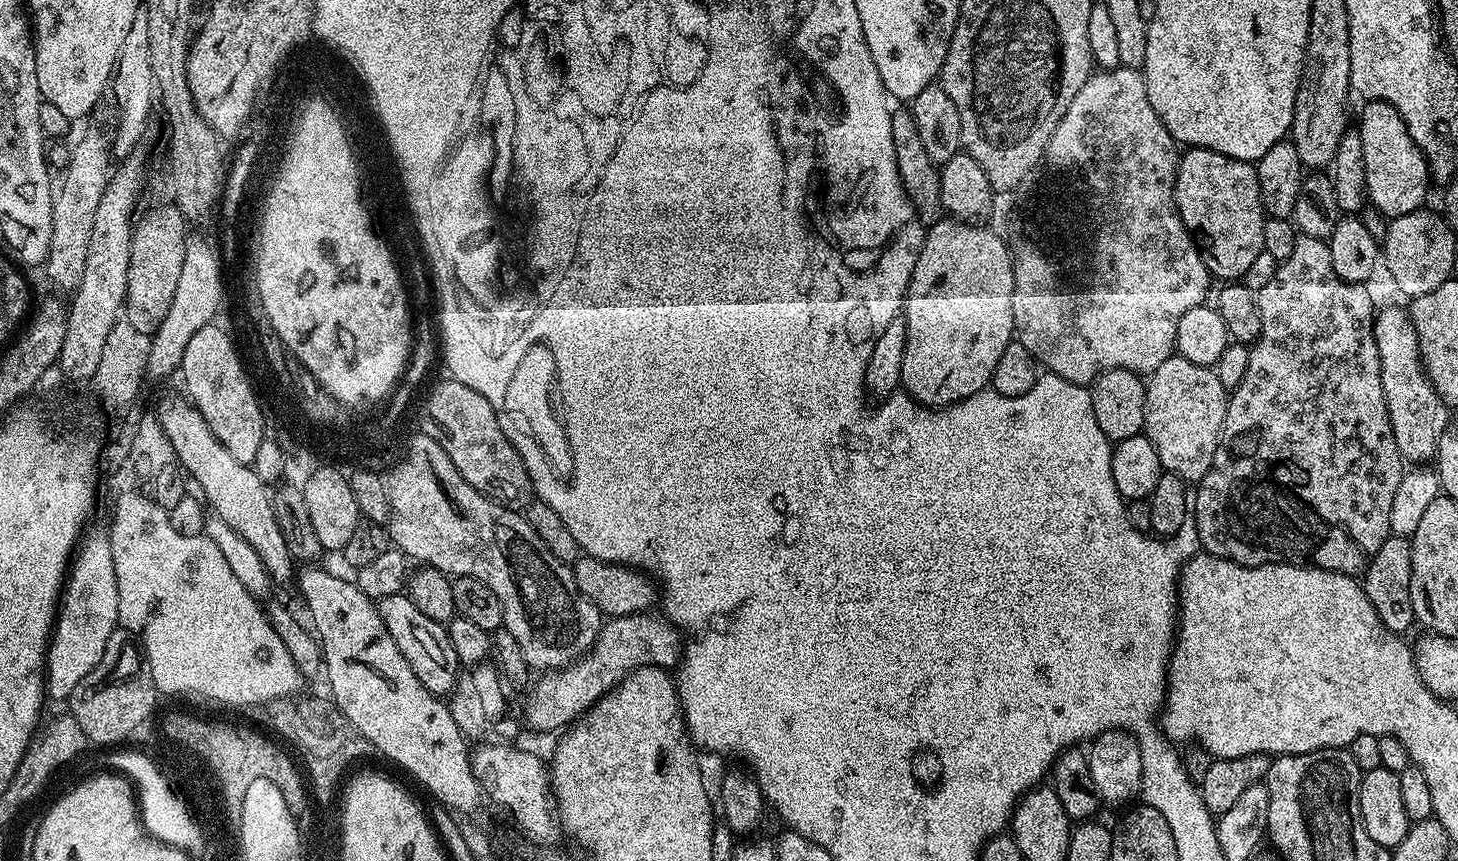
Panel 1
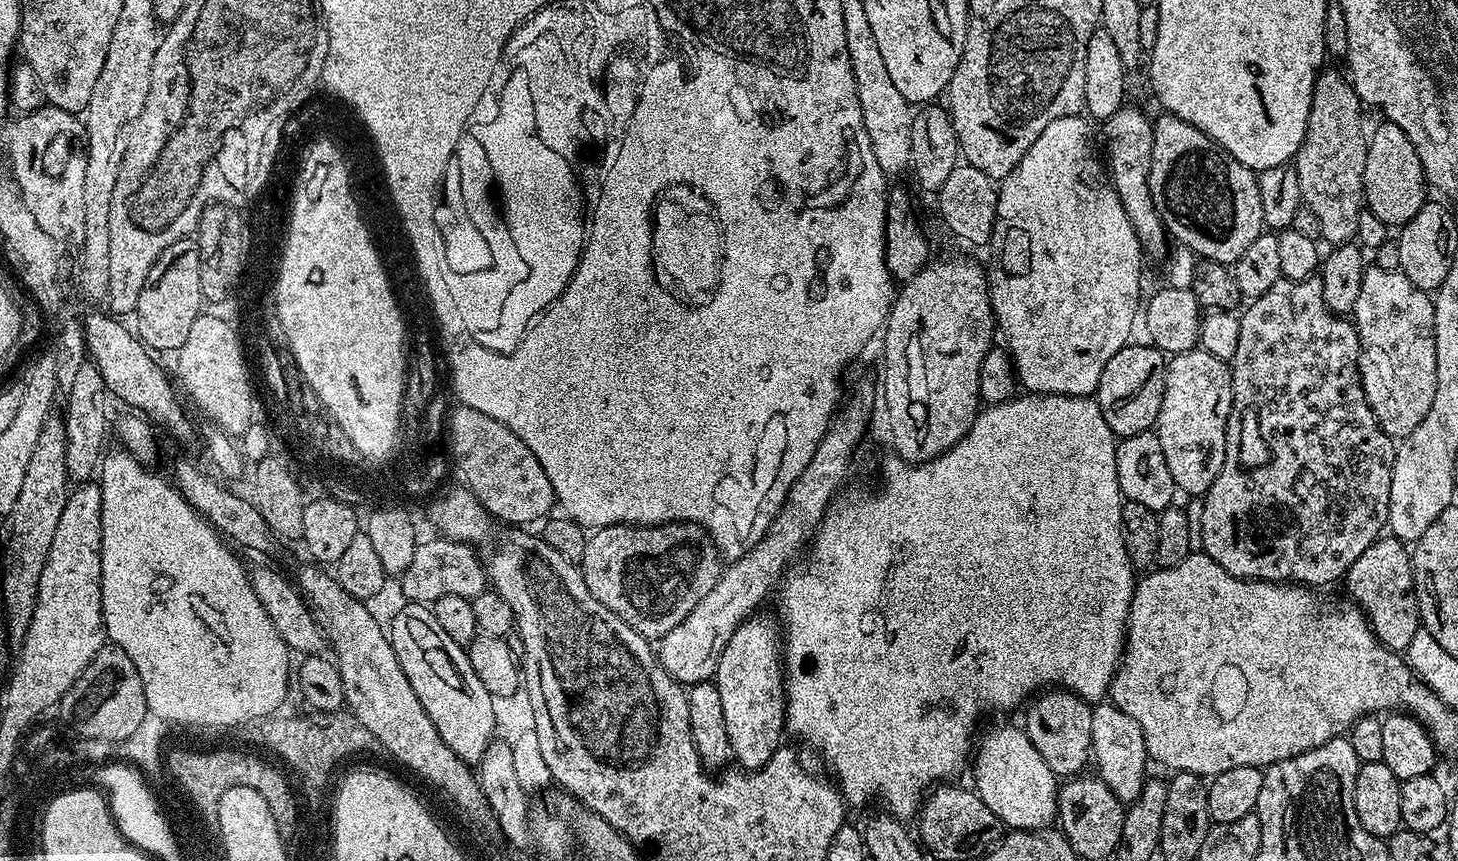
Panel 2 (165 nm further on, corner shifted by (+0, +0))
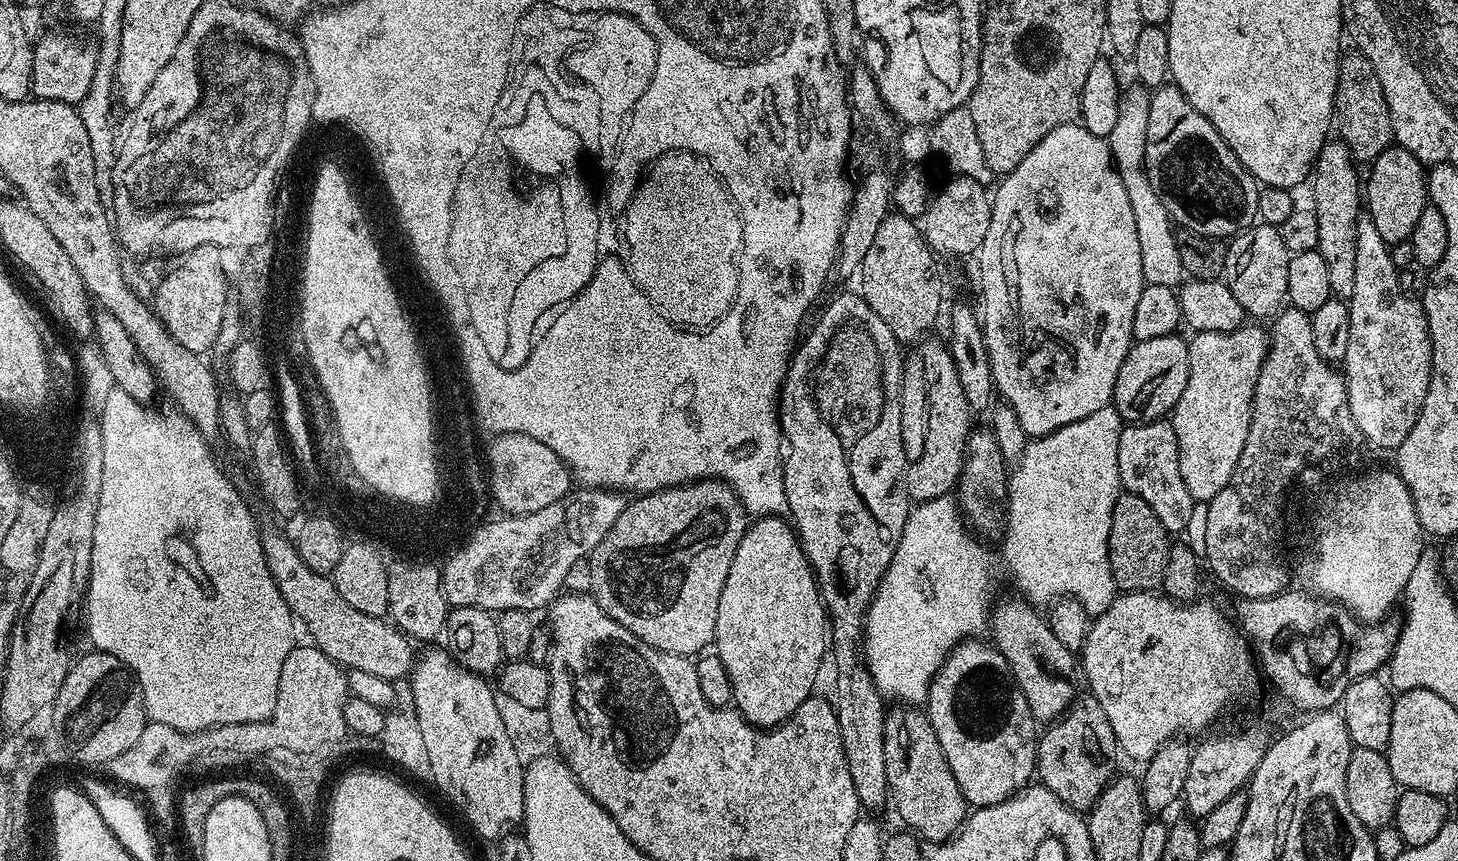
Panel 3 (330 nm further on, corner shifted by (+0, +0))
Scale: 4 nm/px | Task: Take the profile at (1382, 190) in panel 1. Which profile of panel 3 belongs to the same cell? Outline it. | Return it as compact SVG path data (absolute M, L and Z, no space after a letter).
M1389 146L1386 150L1382 150L1382 154L1378 154L1376 160L1371 161L1372 168L1366 172L1366 216L1374 222L1374 226L1378 226L1378 234L1382 234L1382 238L1389 246L1402 242L1403 240L1411 240L1412 231L1418 222L1418 218L1422 218L1422 210L1429 207L1428 199L1428 182L1426 179L1425 165L1420 163L1418 158L1414 158L1414 154L1410 154L1410 150L1399 146Z

